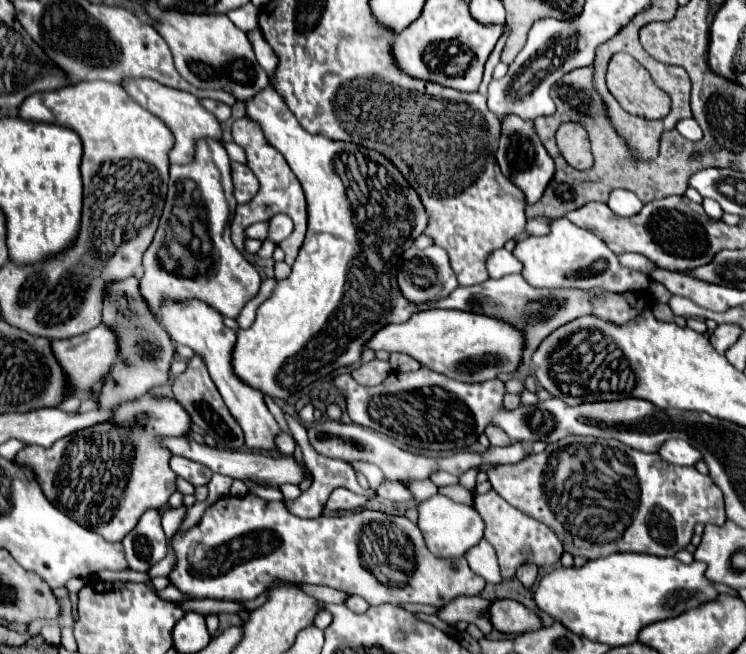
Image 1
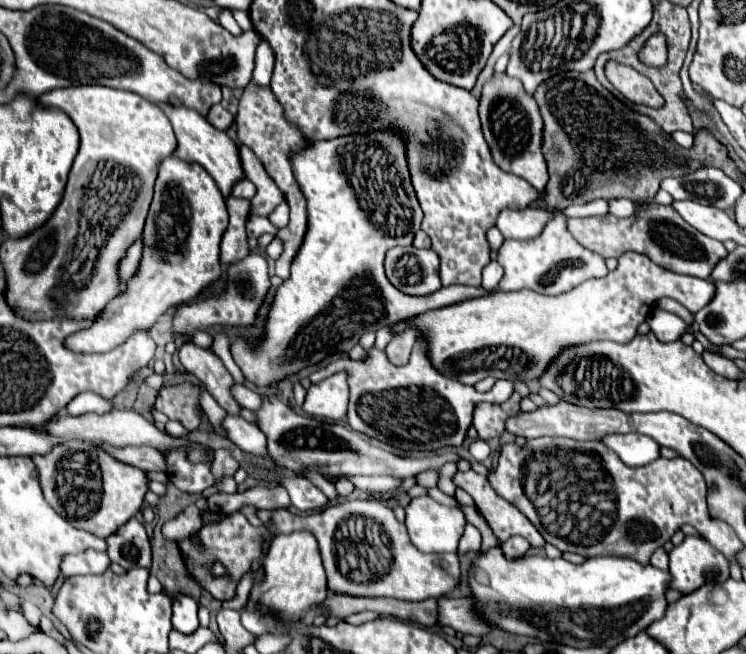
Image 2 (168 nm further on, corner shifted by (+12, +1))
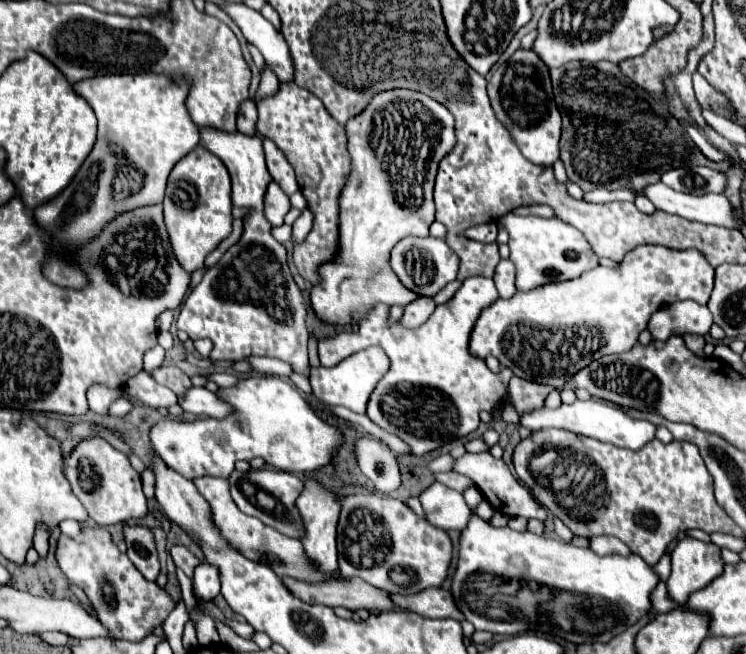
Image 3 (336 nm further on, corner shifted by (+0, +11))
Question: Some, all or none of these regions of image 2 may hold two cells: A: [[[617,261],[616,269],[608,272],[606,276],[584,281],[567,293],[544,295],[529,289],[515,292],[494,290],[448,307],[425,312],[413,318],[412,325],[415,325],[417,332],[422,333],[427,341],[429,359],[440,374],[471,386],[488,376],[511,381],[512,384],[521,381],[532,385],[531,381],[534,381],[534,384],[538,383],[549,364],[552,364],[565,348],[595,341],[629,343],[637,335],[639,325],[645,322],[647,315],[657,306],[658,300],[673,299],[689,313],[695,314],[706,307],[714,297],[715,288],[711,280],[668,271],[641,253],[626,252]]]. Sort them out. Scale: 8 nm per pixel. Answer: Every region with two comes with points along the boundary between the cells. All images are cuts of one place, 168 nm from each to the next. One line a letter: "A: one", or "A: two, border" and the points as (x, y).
A: one

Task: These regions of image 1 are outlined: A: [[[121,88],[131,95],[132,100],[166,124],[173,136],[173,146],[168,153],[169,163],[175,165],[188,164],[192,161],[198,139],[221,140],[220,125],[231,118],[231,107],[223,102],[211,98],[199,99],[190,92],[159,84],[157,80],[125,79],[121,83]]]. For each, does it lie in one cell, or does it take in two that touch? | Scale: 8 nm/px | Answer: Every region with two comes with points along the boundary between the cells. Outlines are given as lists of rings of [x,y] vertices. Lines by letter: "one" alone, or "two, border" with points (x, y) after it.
A: two, border (199, 99), (199, 103), (220, 123)

